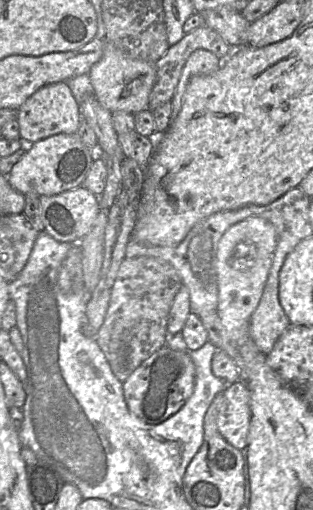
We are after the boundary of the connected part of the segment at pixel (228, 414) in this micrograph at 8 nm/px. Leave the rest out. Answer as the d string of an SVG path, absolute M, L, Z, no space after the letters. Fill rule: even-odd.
M239 379L227 385L223 392L223 403L217 418L219 432L228 443L242 450L247 445L250 419L249 388Z

